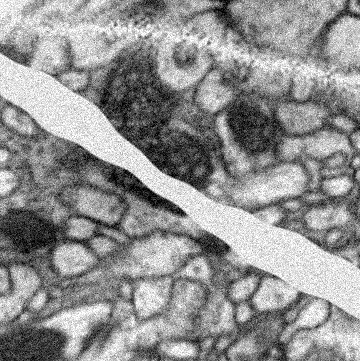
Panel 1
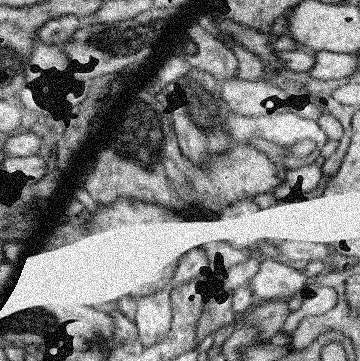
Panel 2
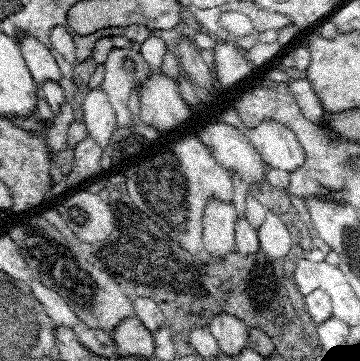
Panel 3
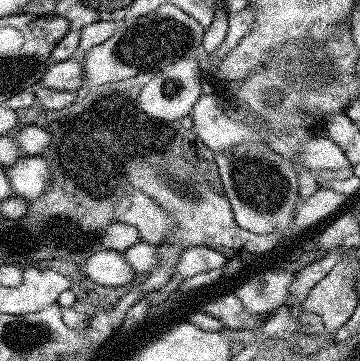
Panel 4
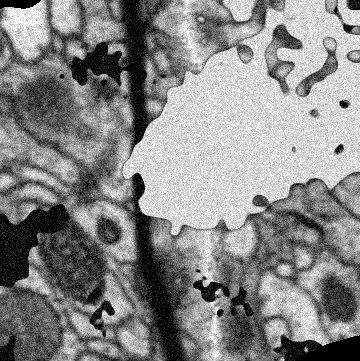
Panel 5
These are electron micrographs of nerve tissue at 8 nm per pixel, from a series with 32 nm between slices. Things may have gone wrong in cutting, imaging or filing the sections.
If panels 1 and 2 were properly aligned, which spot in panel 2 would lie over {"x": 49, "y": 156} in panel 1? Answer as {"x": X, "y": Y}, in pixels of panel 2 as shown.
{"x": 72, "y": 136}

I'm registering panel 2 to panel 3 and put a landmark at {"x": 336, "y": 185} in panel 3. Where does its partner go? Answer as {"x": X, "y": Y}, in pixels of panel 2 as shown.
{"x": 108, "y": 355}

